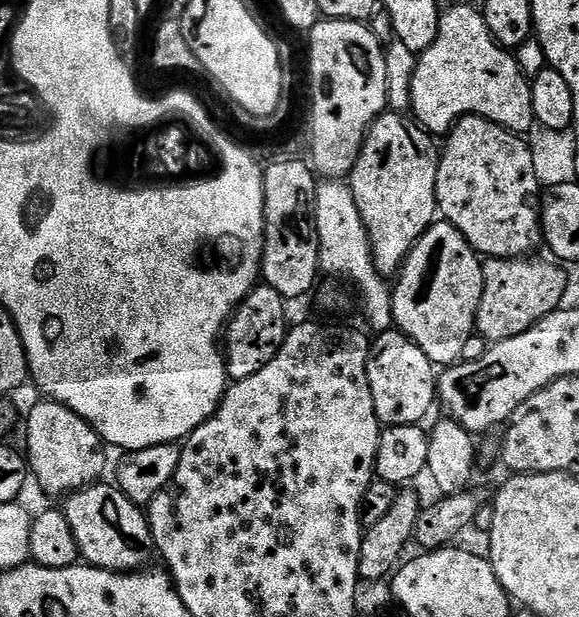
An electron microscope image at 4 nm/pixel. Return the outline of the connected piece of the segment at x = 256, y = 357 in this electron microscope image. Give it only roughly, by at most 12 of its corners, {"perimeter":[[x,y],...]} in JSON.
{"perimeter":[[257,285],[222,335],[229,380],[270,365],[290,330],[286,300]]}

